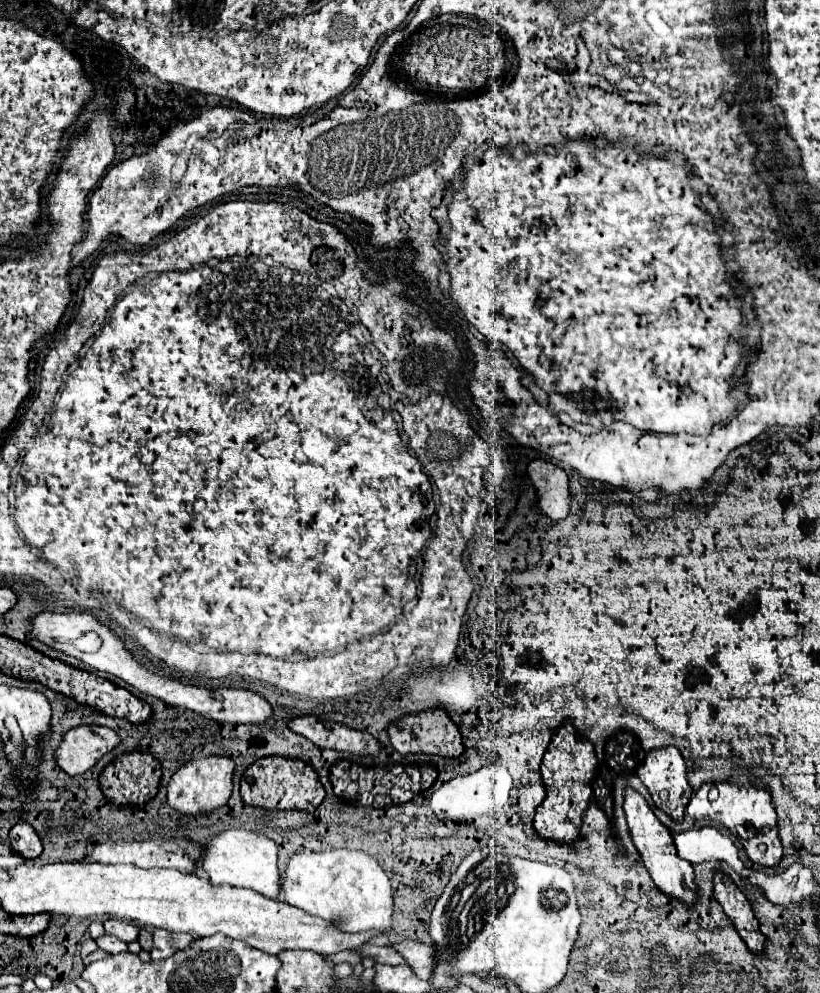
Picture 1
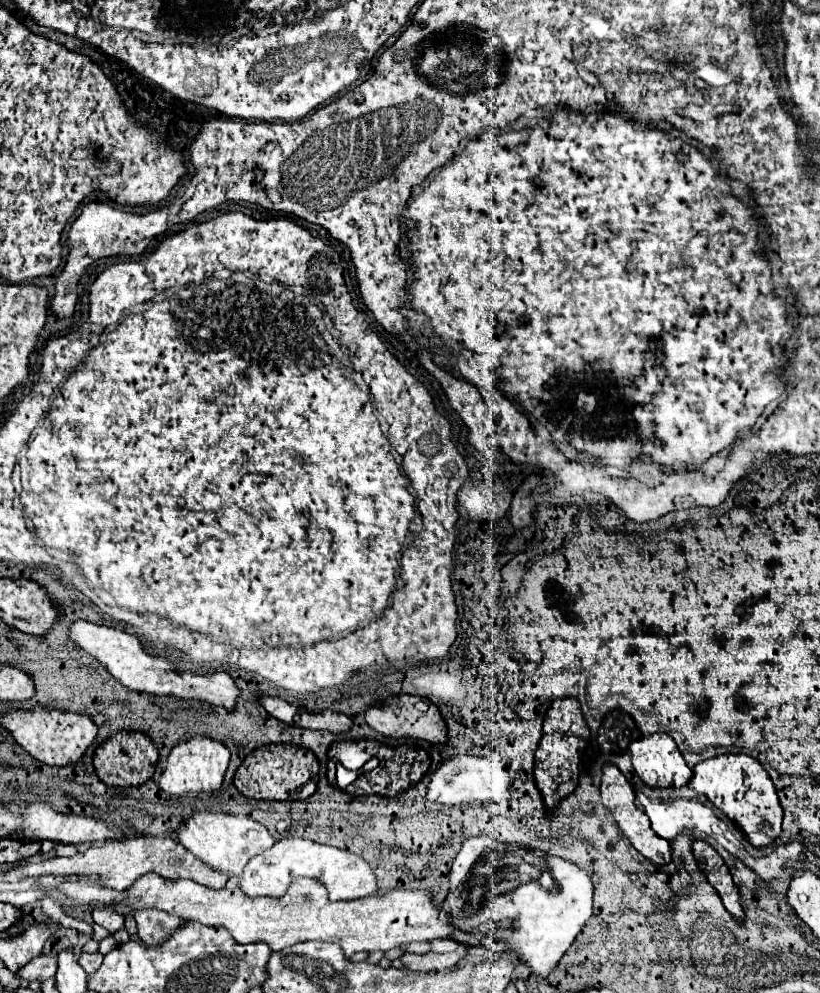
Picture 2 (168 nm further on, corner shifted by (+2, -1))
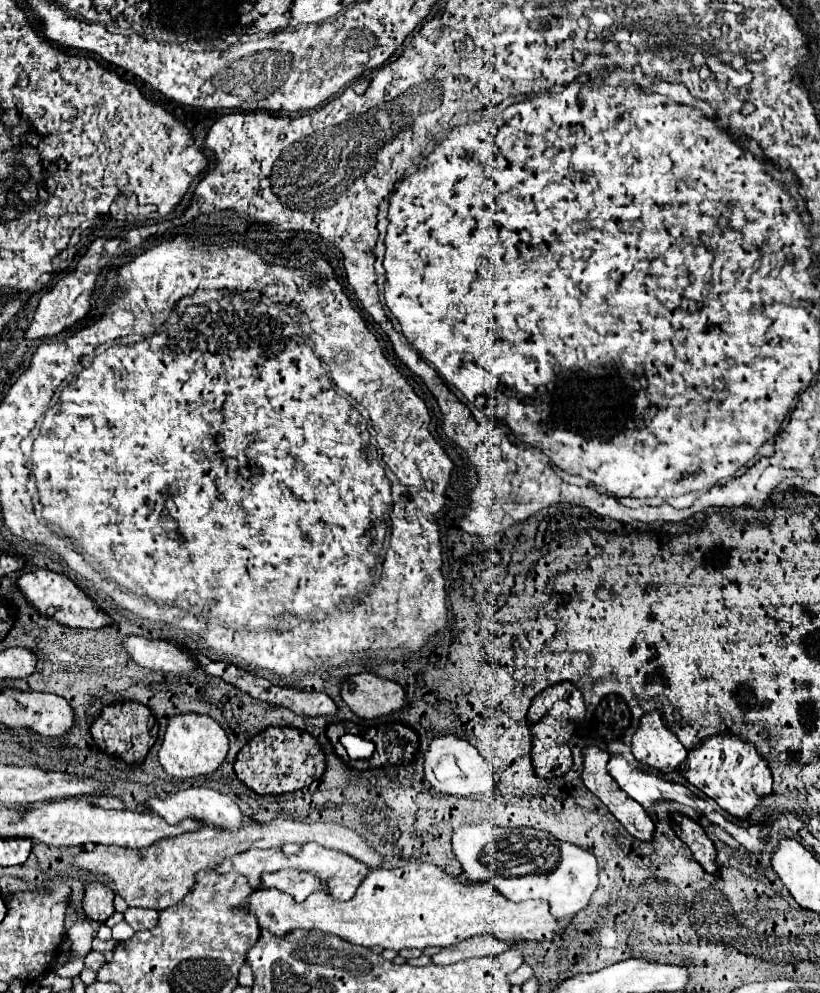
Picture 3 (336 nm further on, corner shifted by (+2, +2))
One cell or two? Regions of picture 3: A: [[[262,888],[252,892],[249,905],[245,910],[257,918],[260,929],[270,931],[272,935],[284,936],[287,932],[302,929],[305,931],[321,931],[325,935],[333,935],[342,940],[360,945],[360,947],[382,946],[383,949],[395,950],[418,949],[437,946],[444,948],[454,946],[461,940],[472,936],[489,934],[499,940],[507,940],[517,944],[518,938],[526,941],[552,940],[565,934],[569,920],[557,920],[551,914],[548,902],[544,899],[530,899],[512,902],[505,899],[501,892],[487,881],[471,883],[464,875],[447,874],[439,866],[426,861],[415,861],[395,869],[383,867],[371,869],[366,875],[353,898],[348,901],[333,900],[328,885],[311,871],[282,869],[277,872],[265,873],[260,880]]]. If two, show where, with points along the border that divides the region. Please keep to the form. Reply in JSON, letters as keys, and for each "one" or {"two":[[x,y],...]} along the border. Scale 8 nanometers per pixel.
{"A":{"two":[[262,888],[276,887],[298,901],[302,901],[313,891],[323,890],[328,893]]}}

